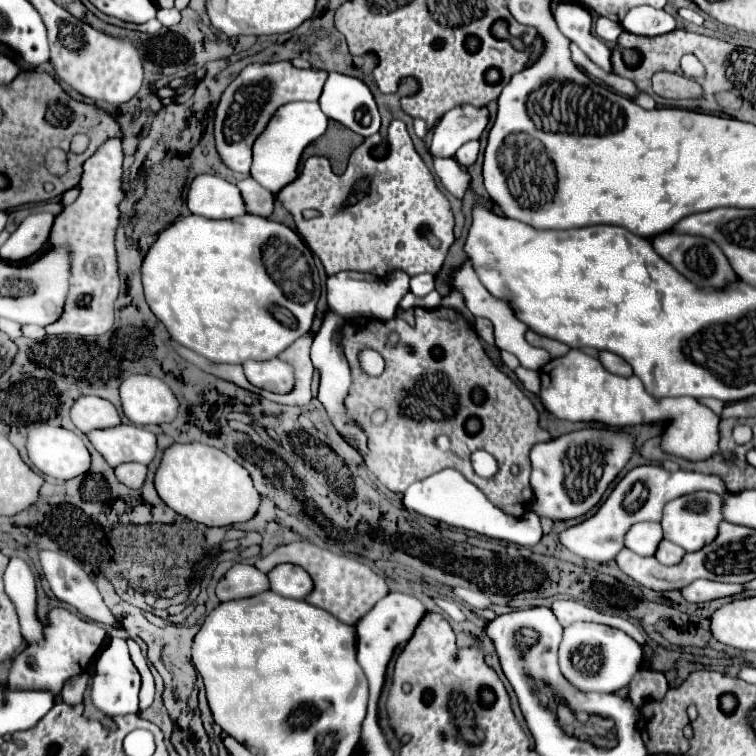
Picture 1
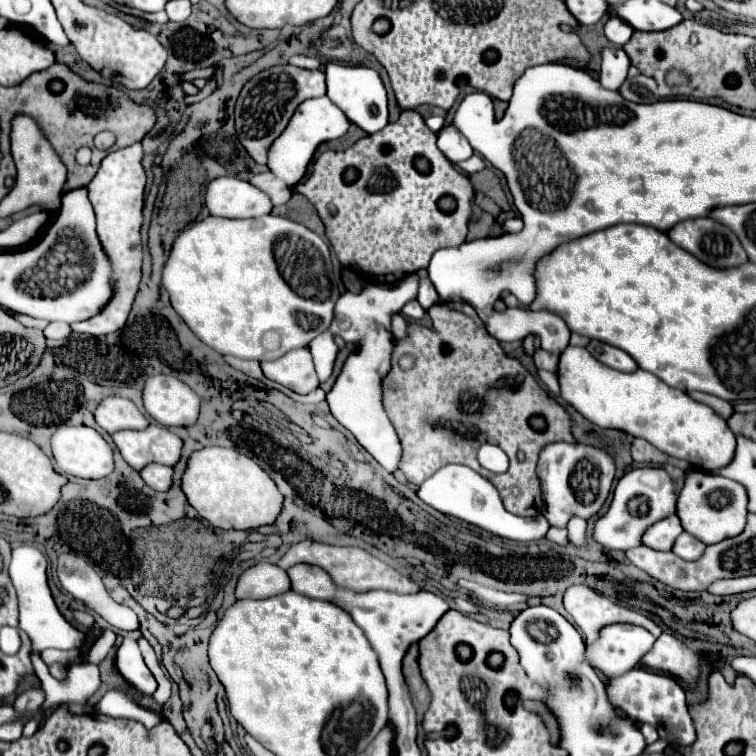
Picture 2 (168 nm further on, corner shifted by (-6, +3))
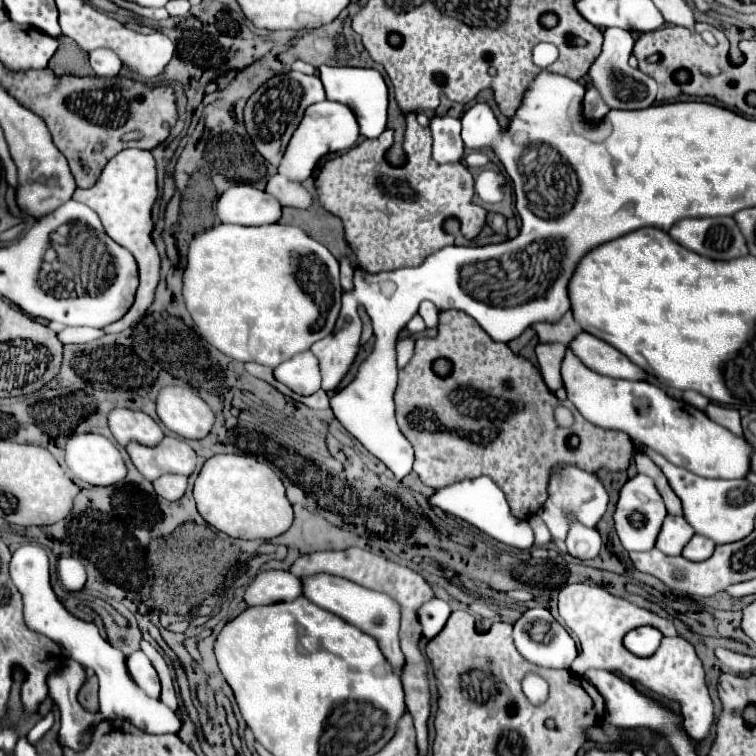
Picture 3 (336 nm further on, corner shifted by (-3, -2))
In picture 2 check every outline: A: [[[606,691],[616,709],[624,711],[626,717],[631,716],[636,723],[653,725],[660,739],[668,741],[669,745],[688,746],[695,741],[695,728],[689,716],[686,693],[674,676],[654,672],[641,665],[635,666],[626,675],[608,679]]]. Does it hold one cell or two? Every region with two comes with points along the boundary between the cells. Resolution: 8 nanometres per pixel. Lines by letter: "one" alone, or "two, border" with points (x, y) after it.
A: one

